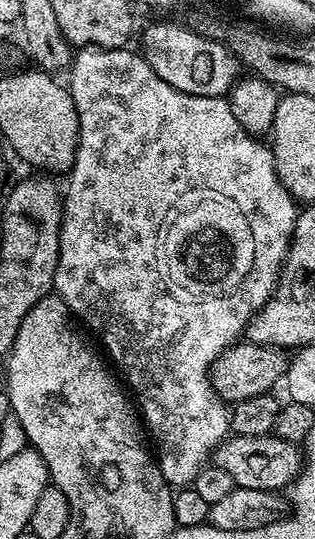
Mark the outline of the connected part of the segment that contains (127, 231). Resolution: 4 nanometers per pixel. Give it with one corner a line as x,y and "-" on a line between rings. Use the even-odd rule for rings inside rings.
81,47
75,53
67,73
69,76
66,87
77,108
80,139
75,164
66,176
68,188
66,184
66,191
62,196
64,217
60,227
60,253
54,274
54,292
63,300
69,313
77,321
85,320
96,331
97,338
104,343
103,351
107,359
130,389
147,431
149,428
156,439
154,456
165,482
179,490
195,481
196,475
213,459
216,449
230,435
230,408
212,388
212,363
247,333
248,323
258,310
262,310
262,306
280,283
280,272
284,269
284,259
296,225
298,201
286,190
286,186
282,186
274,170
271,147
263,139
252,136
242,130
242,126
238,126
238,118
234,118
234,110
230,110
225,97
195,96
174,90
174,86
162,82
162,78
154,74
139,51
128,51
127,47
-
204,226
206,234
210,236
194,236
198,230
204,230

